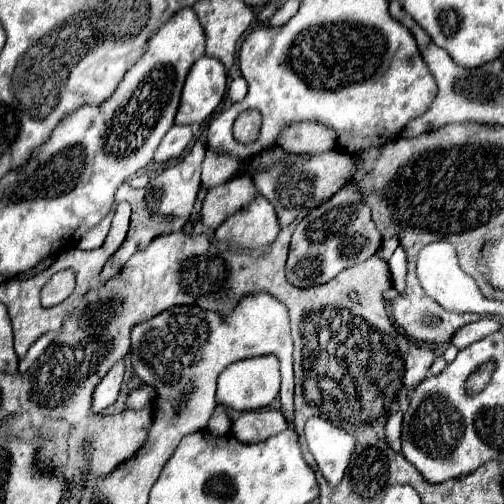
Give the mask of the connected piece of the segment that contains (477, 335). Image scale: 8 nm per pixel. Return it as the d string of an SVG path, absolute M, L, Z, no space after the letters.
M493 317L482 318L478 322L472 322L472 324L466 324L464 328L460 328L454 338L452 338L452 344L462 350L466 346L470 346L472 342L476 340L482 340L486 338L492 332L496 332L502 329L501 324L498 324L498 320L494 320Z

